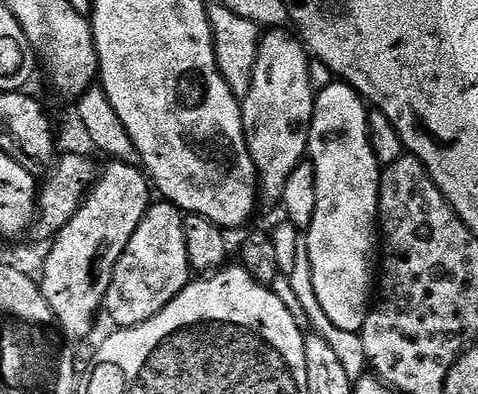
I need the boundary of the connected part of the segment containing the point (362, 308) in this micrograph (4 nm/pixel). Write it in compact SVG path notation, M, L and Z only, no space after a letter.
M333 82L314 97L314 117L310 123L308 160L316 174L316 214L306 232L311 256L311 283L324 314L341 331L361 333L376 292L376 257L380 252L378 199L382 168L370 145L370 117L367 101L345 82Z

